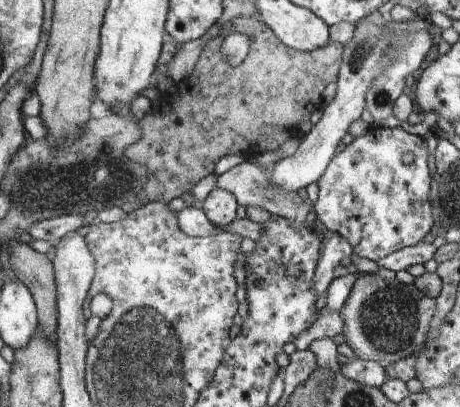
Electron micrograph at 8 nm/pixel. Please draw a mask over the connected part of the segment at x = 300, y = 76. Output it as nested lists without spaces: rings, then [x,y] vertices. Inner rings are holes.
[[[234,18],[232,22],[222,25],[218,35],[204,47],[204,55],[198,63],[198,69],[181,83],[178,88],[177,102],[166,111],[154,111],[154,115],[140,120],[143,127],[143,139],[130,146],[125,155],[138,163],[149,167],[149,179],[142,193],[144,205],[150,201],[166,201],[178,199],[186,192],[194,191],[206,175],[214,173],[219,160],[227,155],[242,154],[249,158],[261,156],[265,152],[274,152],[289,140],[300,135],[303,123],[309,115],[314,115],[322,103],[326,103],[326,87],[339,80],[343,64],[344,45],[330,42],[328,46],[313,52],[301,52],[288,47],[265,22],[252,18]],[[240,32],[252,38],[250,55],[245,63],[232,66],[223,54],[223,41],[232,33]]]

